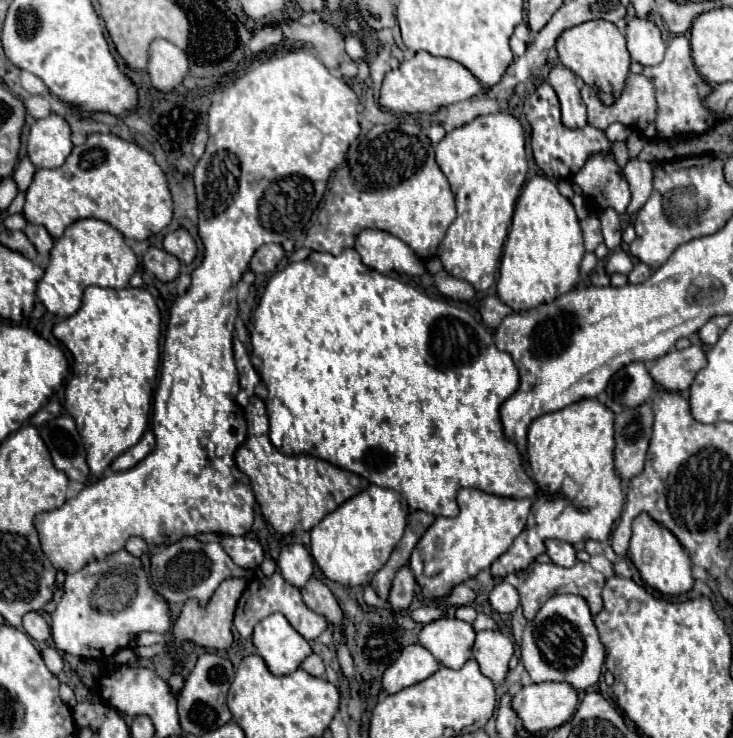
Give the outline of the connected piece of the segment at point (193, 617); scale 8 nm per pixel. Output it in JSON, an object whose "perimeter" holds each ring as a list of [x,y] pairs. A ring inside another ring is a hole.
{"perimeter":[[[227,578],[219,584],[219,588],[213,592],[213,596],[209,598],[207,606],[203,608],[199,604],[199,600],[187,600],[177,622],[175,622],[175,640],[173,644],[183,644],[183,642],[195,642],[207,648],[215,648],[215,650],[227,650],[233,642],[233,634],[231,634],[231,622],[233,622],[233,614],[235,614],[235,606],[237,600],[241,596],[241,592],[245,590],[247,578]]]}

